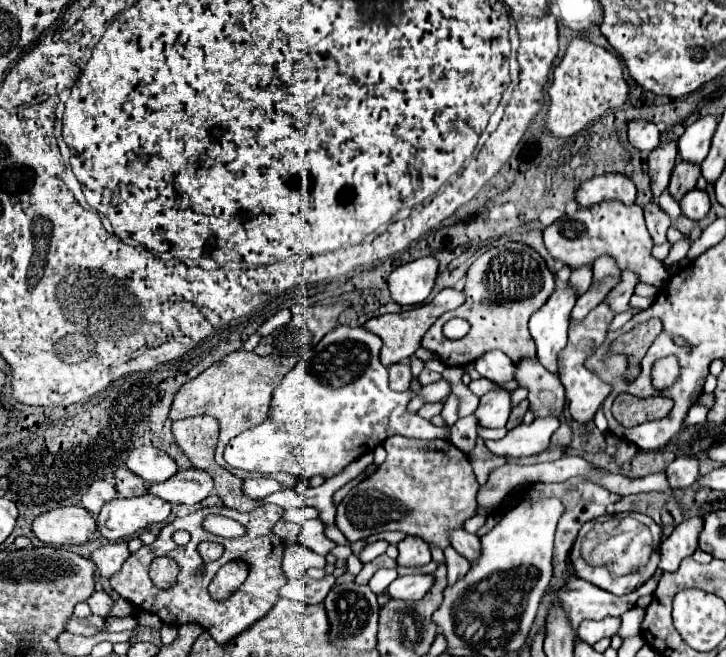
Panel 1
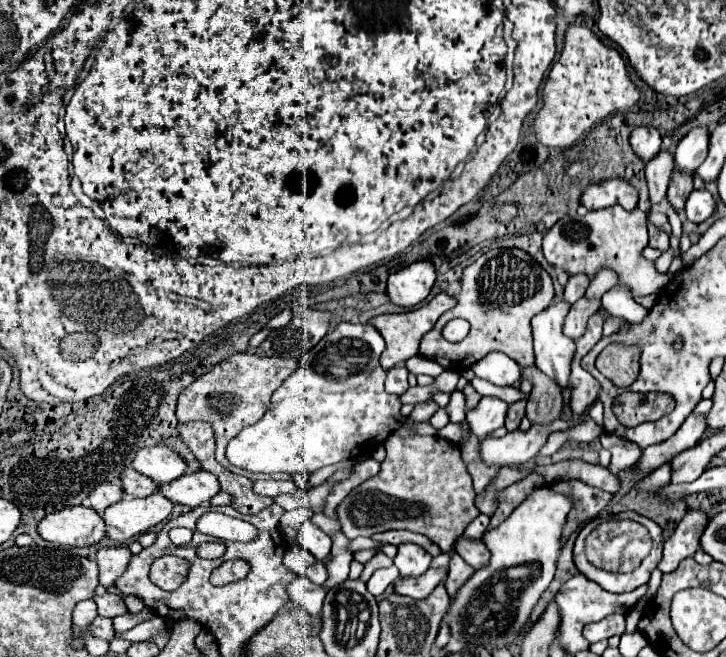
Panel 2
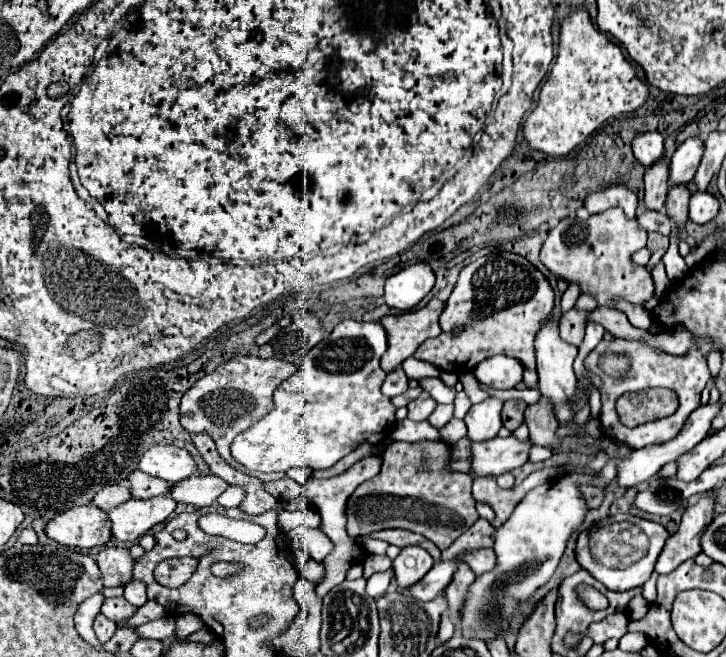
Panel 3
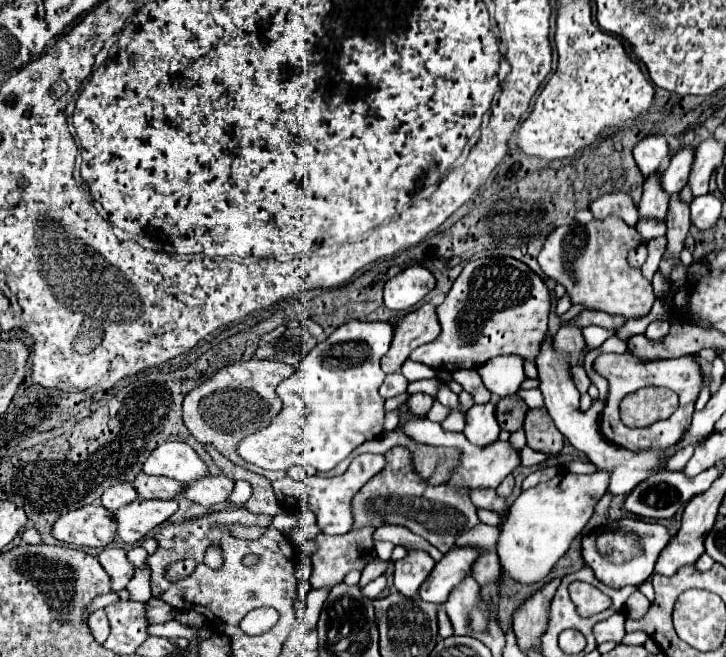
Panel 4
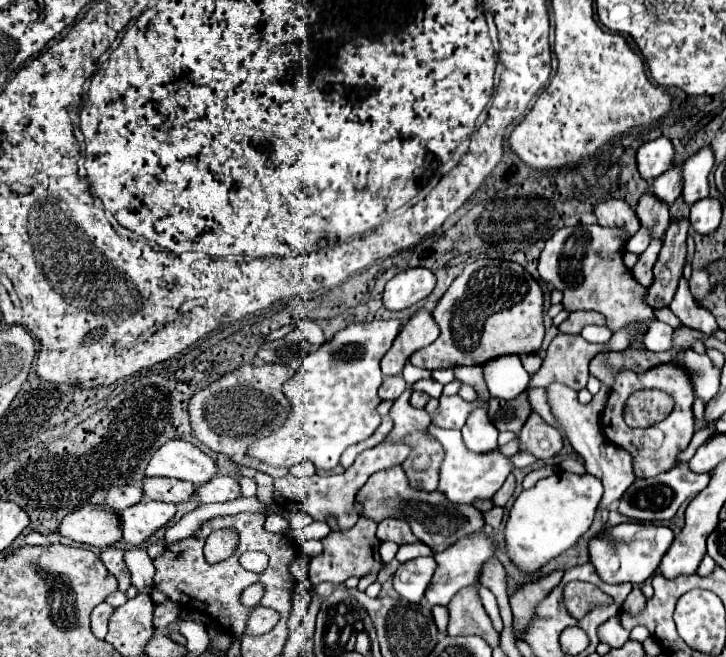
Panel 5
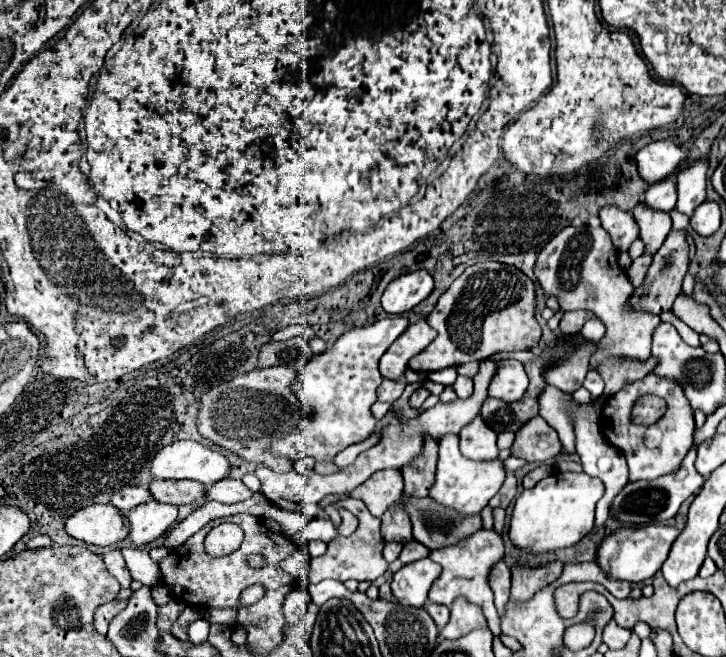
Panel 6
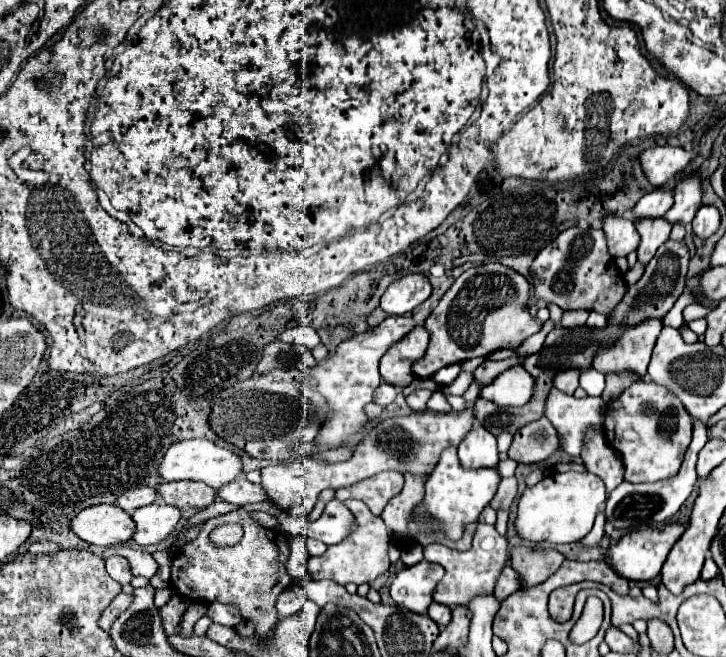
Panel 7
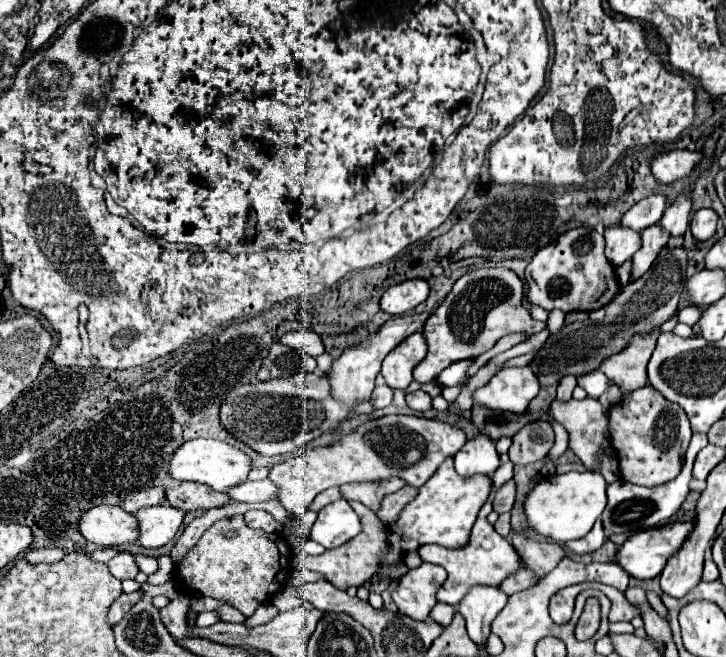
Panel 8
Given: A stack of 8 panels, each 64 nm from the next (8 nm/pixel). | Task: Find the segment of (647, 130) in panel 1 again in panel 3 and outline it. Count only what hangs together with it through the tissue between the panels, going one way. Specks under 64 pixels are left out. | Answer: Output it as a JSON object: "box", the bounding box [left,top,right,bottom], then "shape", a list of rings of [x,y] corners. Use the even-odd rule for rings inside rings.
{"box":[632,132,664,168],"shape":[[[658,132],[638,134],[632,140],[632,150],[634,150],[636,160],[642,162],[648,168],[650,164],[654,164],[656,160],[662,158],[662,154],[664,154],[664,138]]]}

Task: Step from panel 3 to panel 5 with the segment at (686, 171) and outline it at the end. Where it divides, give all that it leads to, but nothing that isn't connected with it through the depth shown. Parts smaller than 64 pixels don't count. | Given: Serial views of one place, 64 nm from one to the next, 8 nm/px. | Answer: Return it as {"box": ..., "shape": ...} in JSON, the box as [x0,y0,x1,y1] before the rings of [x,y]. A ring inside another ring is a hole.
{"box":[652,166,682,204],"shape":[[[672,166],[664,174],[660,174],[652,184],[652,192],[666,204],[672,204],[682,194],[682,168]]]}

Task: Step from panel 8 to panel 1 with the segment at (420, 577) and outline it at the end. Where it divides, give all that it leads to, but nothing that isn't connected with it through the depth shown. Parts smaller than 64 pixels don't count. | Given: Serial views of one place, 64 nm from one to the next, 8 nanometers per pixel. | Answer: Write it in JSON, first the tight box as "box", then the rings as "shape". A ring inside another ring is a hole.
{"box":[398,536,432,566],"shape":[[[406,536],[404,540],[400,540],[398,550],[400,550],[400,556],[398,556],[400,566],[422,566],[432,560],[430,546],[418,536]]]}

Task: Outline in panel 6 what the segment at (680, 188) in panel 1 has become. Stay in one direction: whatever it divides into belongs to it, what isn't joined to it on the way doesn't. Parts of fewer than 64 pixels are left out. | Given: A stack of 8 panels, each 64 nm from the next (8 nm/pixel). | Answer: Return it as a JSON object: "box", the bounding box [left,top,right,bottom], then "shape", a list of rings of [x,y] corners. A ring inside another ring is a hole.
{"box":[630,230,688,314],"shape":[[[672,230],[664,244],[660,246],[660,250],[654,254],[654,262],[646,274],[646,280],[640,288],[636,288],[636,292],[632,294],[630,306],[636,310],[648,310],[654,314],[660,314],[664,310],[670,310],[676,296],[680,294],[682,288],[682,278],[688,270],[688,242],[686,242],[686,232],[684,230]]]}

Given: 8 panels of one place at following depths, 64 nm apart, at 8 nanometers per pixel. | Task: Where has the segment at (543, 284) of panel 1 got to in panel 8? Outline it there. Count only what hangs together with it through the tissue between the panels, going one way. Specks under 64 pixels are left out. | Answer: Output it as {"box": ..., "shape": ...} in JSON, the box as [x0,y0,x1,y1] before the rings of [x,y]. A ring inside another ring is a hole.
{"box":[414,268,538,384],"shape":[[[474,268],[456,280],[444,302],[424,324],[428,342],[426,358],[414,368],[414,380],[424,384],[436,380],[444,368],[464,358],[478,358],[506,334],[536,334],[538,324],[522,306],[524,282],[508,268]]]}

